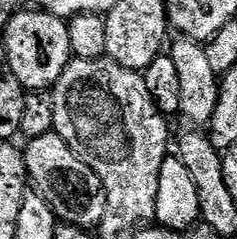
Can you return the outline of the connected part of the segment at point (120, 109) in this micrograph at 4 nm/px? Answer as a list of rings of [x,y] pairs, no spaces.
[[[72,58],[66,69],[61,73],[61,77],[55,82],[53,88],[55,94],[55,108],[52,109],[51,115],[55,118],[53,130],[64,139],[69,145],[69,149],[73,149],[73,153],[77,153],[77,157],[89,169],[93,169],[93,173],[97,173],[99,179],[159,179],[161,165],[164,159],[169,155],[169,139],[167,143],[167,123],[164,112],[158,111],[155,107],[149,89],[145,85],[143,75],[133,69],[125,69],[121,65],[117,65],[117,61],[108,59],[76,59]]]

